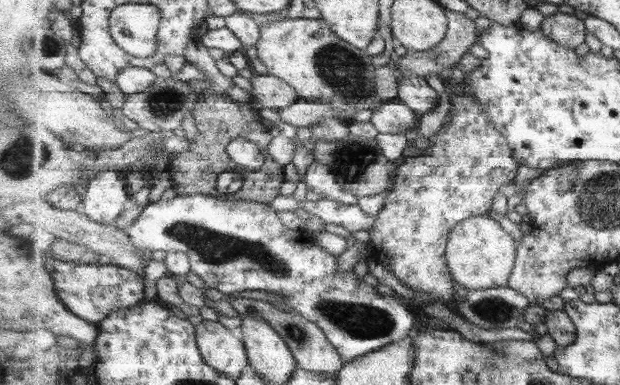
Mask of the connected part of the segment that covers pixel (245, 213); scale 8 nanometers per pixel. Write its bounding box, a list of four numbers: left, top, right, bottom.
[125,194,416,364]

